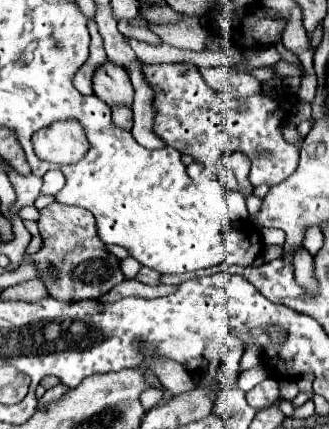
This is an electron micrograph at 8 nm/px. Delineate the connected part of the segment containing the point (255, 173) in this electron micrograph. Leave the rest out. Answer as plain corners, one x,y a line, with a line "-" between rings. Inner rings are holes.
155,64
143,68
149,84
155,88
155,134
165,140
167,146
173,146
181,154
191,154
197,162
205,164
205,176
215,180
215,162
233,150
253,156
255,152
271,152
275,156
261,156
253,160
249,180
253,186
275,186
289,178
297,168
299,154
297,146
289,144
289,160
287,154
287,141
283,138
282,125
287,116
287,98
265,98
263,94
253,96
251,100
231,101
225,104
222,94
213,92
205,80
201,78
197,66
193,64
-
253,132
257,140
241,140
241,134

